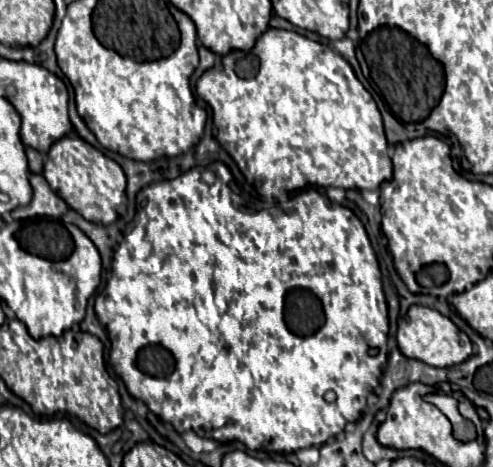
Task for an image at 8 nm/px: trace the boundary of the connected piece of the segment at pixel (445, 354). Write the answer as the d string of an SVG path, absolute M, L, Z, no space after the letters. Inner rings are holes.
M410 306L406 318L398 326L398 348L404 356L420 360L424 364L436 366L436 368L450 368L456 366L472 354L472 342L470 338L454 326L454 322L446 316L442 316L438 310L428 306Z

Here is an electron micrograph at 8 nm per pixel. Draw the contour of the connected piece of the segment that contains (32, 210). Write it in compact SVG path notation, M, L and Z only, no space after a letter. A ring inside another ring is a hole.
M30 174L30 184L34 190L32 202L28 206L20 206L12 210L12 218L26 220L34 216L50 216L60 218L68 212L68 204L48 186L46 178L42 174Z

